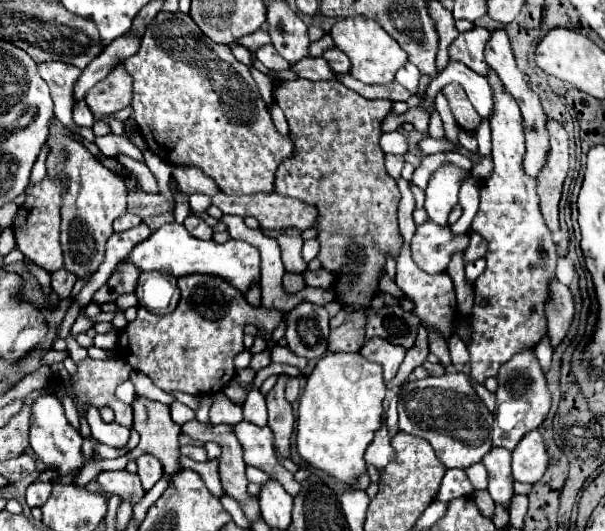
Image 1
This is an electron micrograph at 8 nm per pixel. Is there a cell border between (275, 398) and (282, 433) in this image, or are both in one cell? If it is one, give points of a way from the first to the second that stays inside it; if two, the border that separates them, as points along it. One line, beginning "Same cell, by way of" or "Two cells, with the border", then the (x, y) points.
Same cell, by way of (282, 415)

